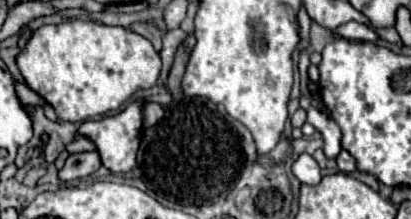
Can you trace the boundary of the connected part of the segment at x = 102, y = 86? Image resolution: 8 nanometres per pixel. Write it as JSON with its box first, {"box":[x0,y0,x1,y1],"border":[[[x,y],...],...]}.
{"box":[16,21,160,121],"border":[[[64,21],[60,25],[42,25],[36,29],[24,49],[16,57],[16,65],[26,81],[26,85],[36,91],[46,103],[50,103],[62,121],[86,121],[86,117],[102,115],[106,111],[118,109],[134,91],[148,89],[156,83],[160,73],[160,55],[152,47],[152,43],[126,29],[126,27],[110,27],[94,21]]]}

